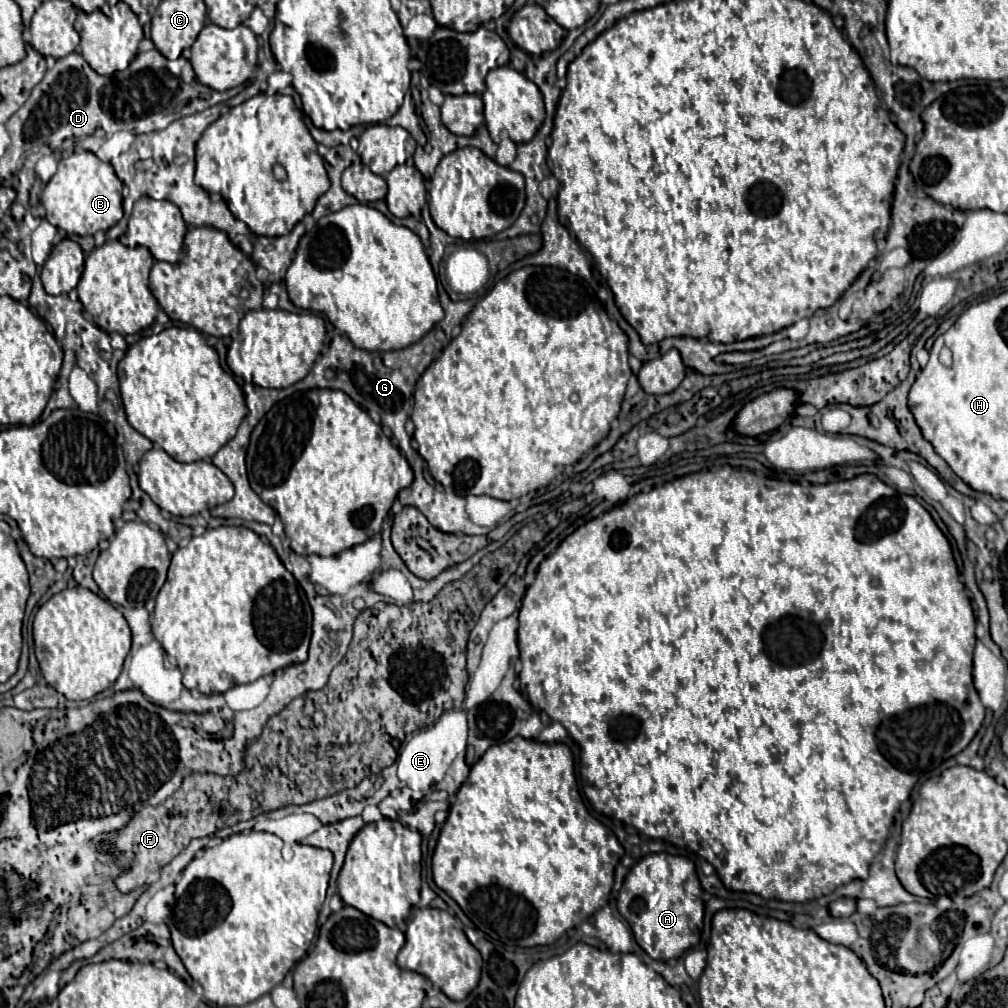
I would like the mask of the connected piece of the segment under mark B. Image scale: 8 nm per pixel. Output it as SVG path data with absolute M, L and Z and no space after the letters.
M79 151L59 161L57 173L43 189L41 203L45 207L47 221L57 229L67 231L67 235L95 235L97 231L107 231L121 221L121 189L123 183L109 163L101 161L91 151Z

